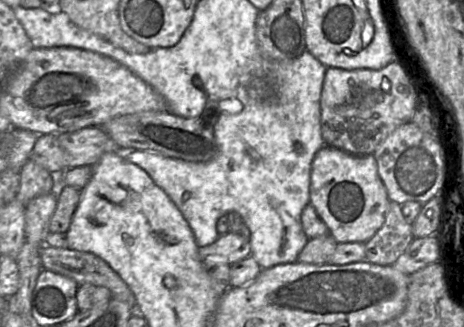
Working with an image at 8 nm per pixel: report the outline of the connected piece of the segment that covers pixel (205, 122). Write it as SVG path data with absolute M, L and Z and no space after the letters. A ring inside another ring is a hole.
M146 111L115 117L99 127L106 131L121 151L143 150L158 152L163 156L188 162L208 162L215 158L218 151L214 137L214 125L215 117L185 118L170 111Z

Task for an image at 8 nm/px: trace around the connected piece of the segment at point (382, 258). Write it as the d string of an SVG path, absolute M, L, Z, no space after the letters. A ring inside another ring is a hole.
M390 201L384 224L365 242L365 260L378 265L392 265L413 239L412 224L404 218L401 205Z

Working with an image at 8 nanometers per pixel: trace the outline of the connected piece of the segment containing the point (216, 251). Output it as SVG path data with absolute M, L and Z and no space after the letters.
M225 233L214 243L199 247L199 256L205 269L205 260L209 255L221 256L228 264L233 264L251 255L250 241L239 233Z

